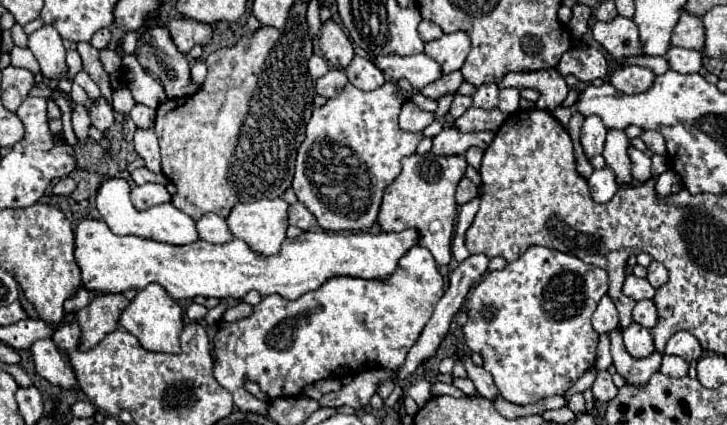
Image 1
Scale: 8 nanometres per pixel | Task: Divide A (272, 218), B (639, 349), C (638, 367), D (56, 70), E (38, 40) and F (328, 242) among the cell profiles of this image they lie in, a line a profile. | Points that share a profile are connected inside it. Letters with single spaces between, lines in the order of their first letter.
A
B
C
D E
F

